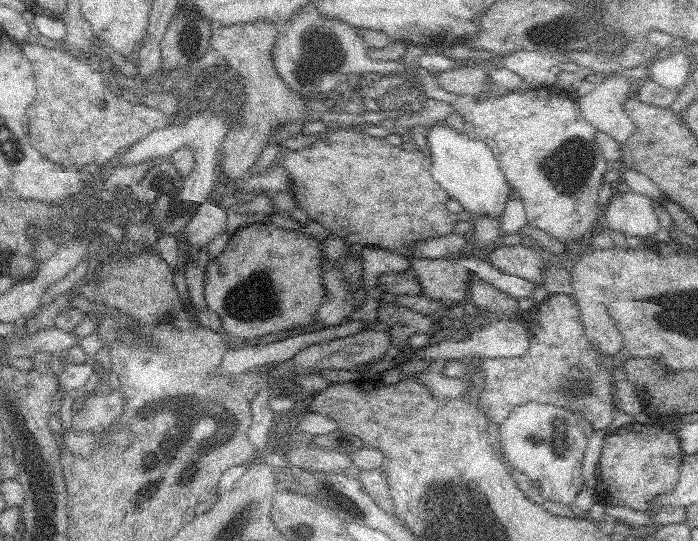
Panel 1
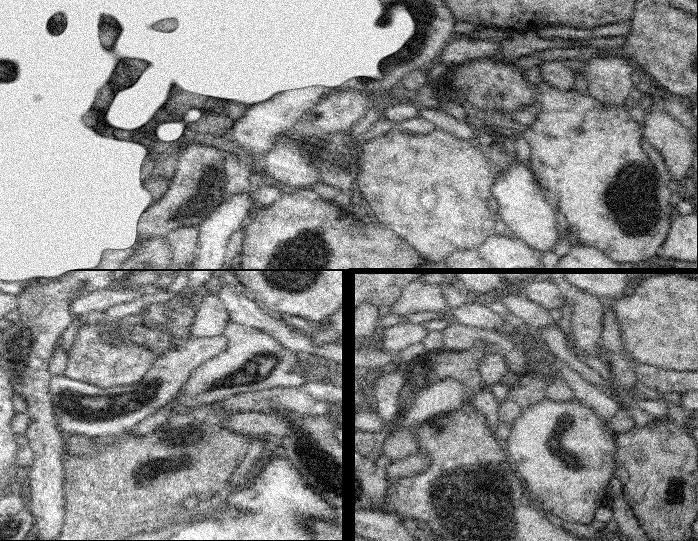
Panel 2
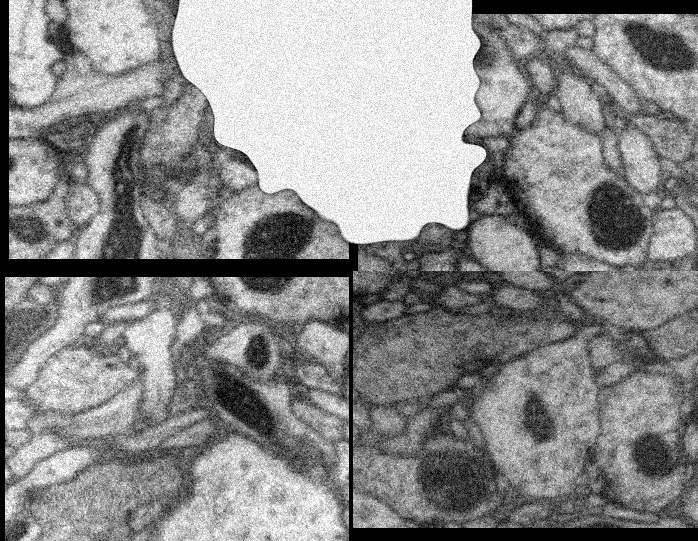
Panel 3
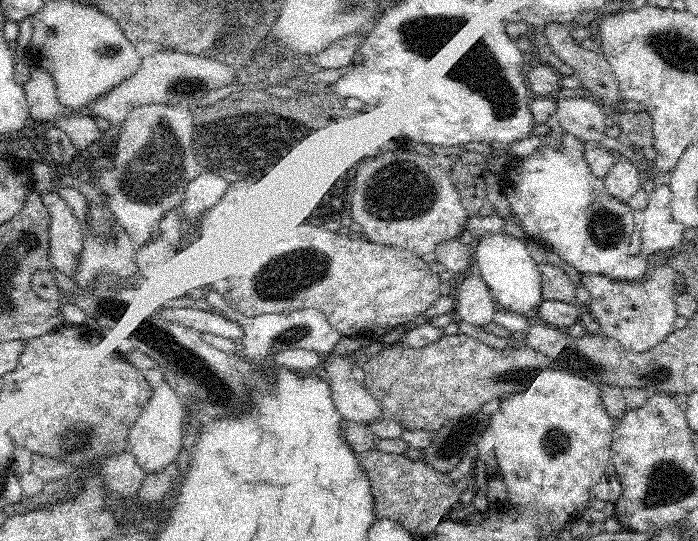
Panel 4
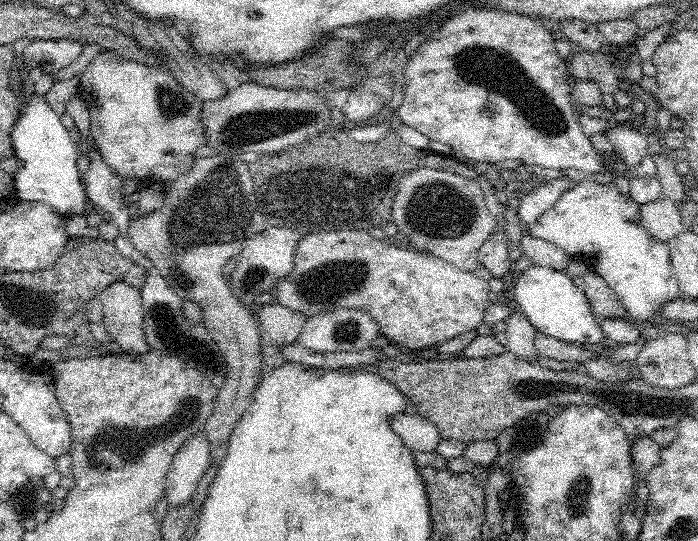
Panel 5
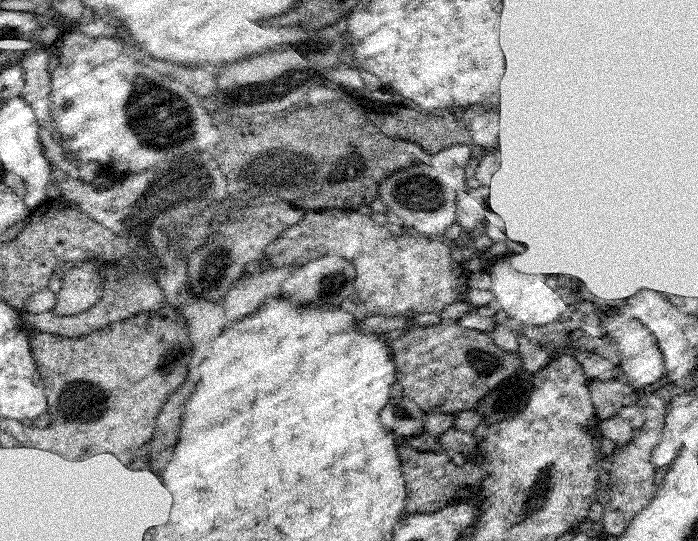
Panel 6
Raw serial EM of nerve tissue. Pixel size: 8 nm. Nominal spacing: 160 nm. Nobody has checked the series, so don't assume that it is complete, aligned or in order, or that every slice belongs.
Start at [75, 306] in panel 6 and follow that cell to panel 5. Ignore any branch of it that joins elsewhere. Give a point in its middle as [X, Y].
[122, 305]

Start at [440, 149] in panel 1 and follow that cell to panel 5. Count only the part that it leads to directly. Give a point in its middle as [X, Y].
[557, 307]

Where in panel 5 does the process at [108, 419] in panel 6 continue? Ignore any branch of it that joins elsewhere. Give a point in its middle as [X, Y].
[128, 414]

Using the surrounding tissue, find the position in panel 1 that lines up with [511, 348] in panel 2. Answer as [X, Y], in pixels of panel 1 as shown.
[497, 344]

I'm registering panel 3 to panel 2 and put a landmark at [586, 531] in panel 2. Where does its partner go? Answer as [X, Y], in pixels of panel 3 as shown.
[563, 502]

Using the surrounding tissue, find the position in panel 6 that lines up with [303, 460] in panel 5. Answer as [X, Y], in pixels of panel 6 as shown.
[271, 433]

